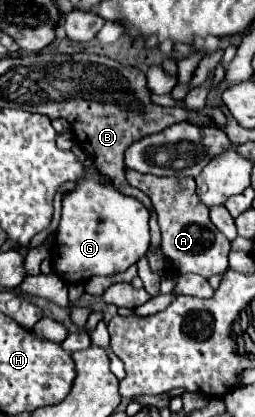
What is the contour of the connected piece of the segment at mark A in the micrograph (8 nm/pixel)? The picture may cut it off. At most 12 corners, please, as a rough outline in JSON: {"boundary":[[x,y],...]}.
{"boundary":[[128,168],[150,196],[162,254],[180,274],[228,270],[230,240],[210,222],[194,178]]}

